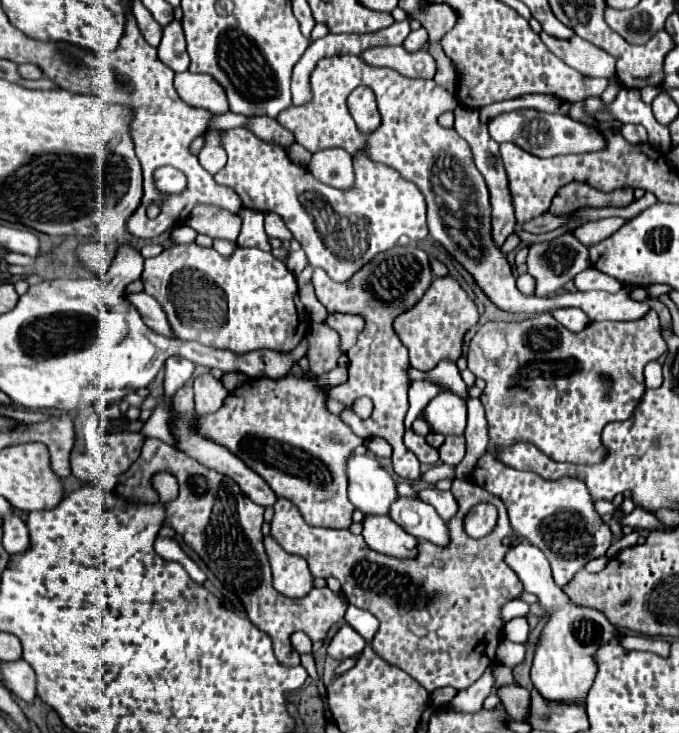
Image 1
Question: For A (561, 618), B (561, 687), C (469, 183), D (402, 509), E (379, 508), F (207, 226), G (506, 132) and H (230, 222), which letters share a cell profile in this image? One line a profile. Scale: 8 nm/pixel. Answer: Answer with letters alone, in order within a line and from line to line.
A B
C
D
E
F H
G

